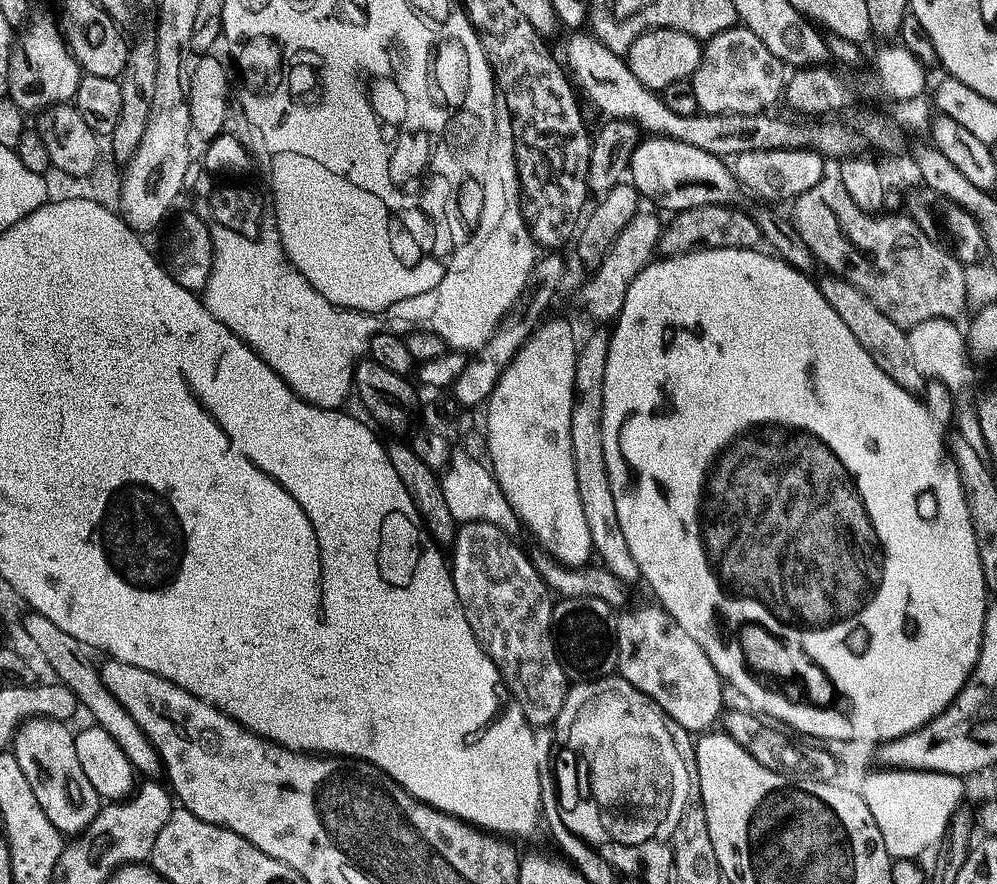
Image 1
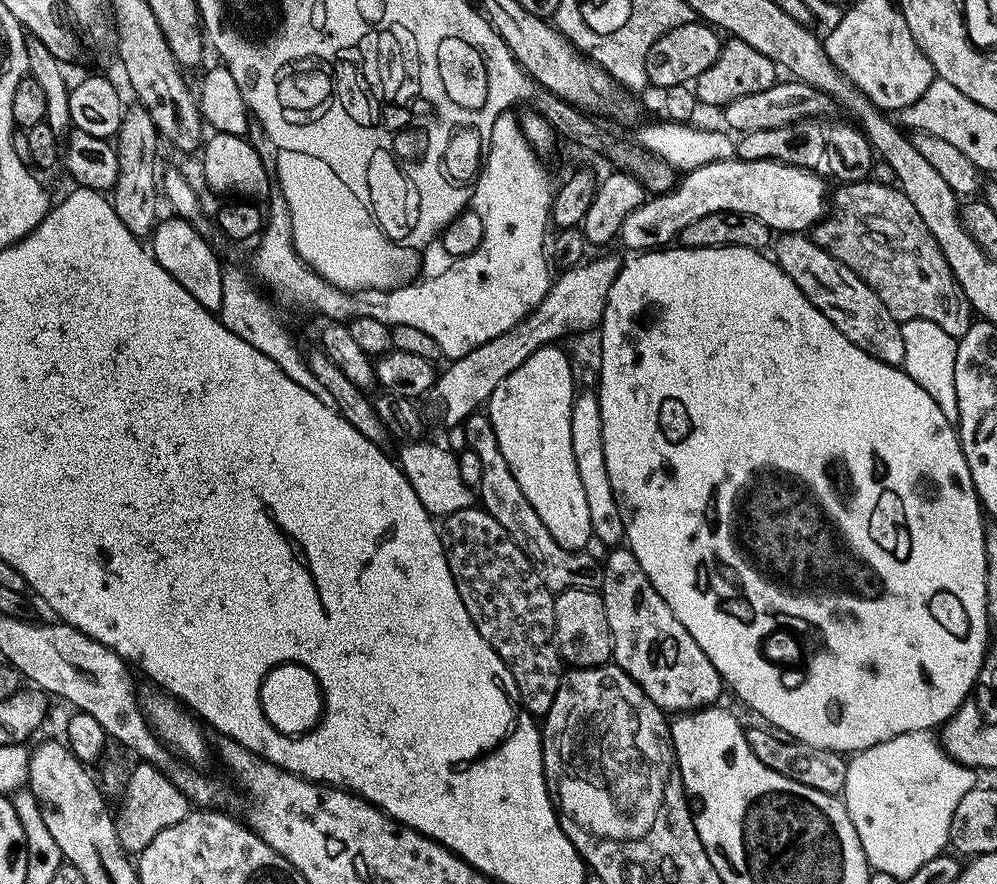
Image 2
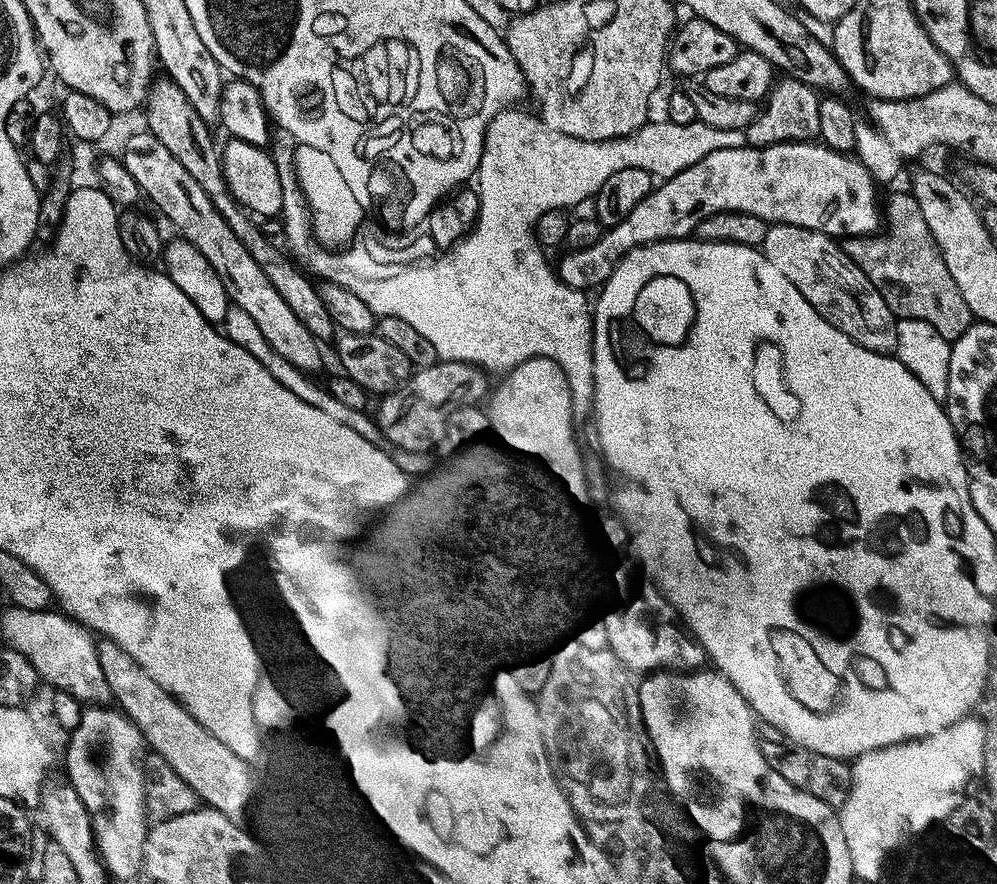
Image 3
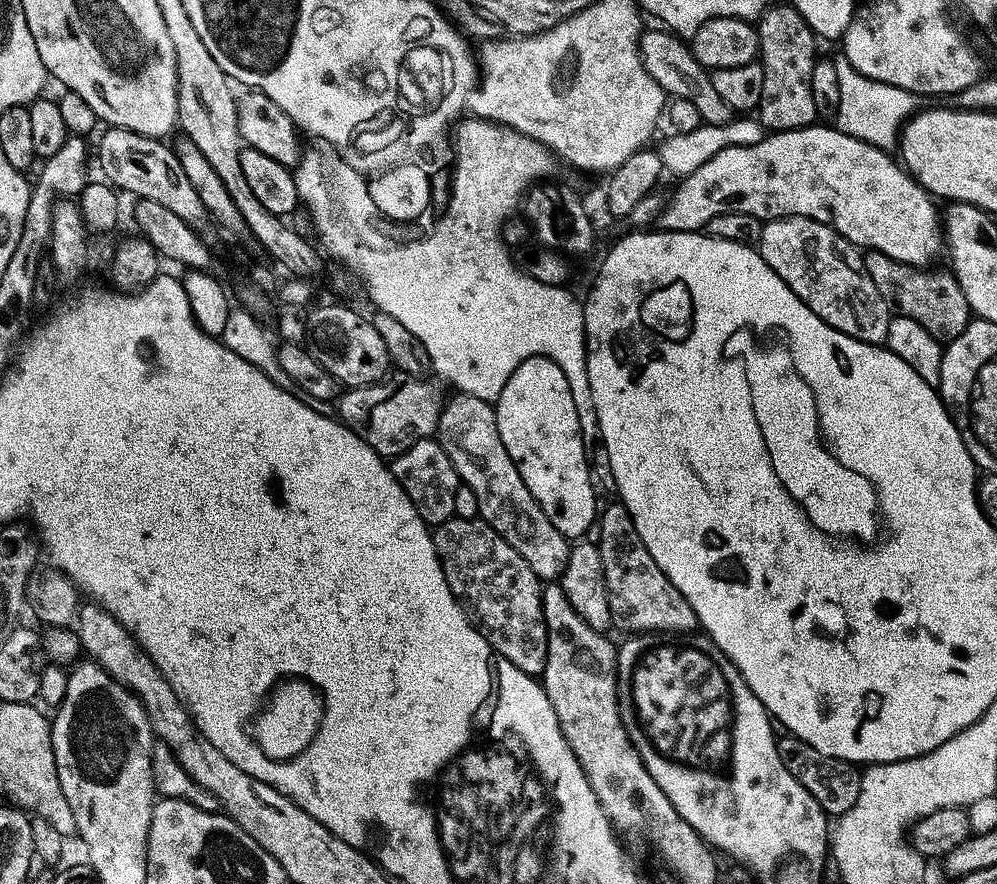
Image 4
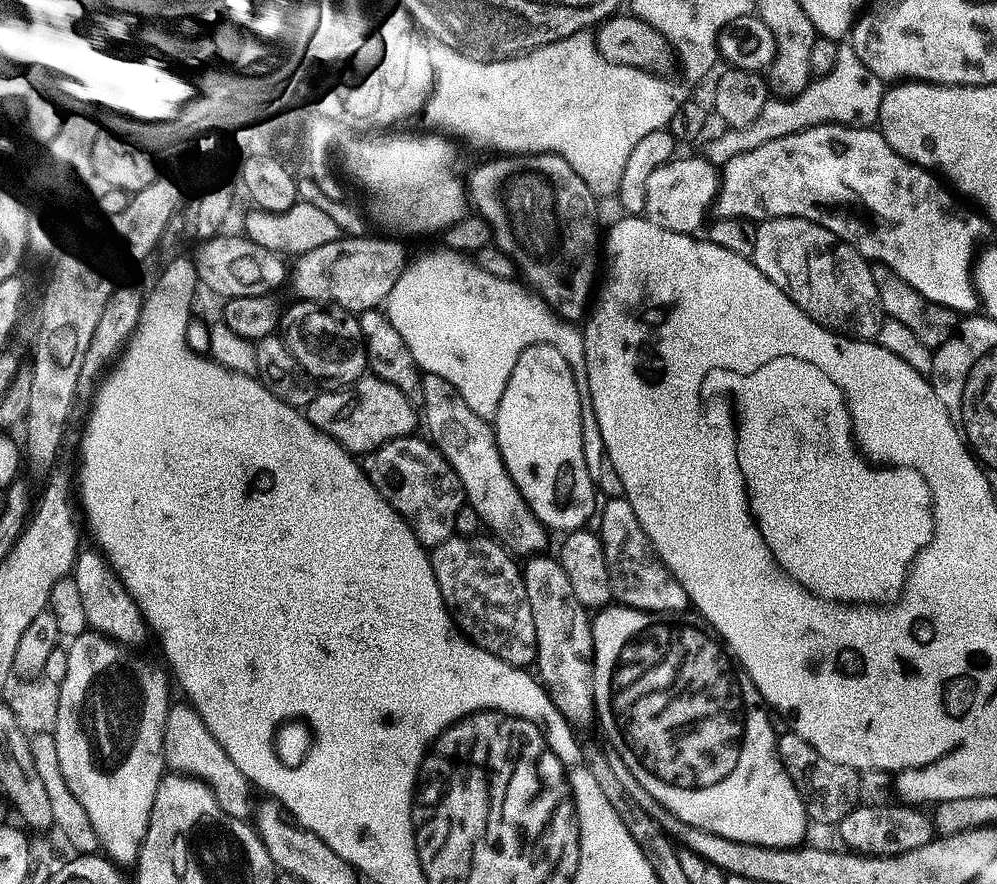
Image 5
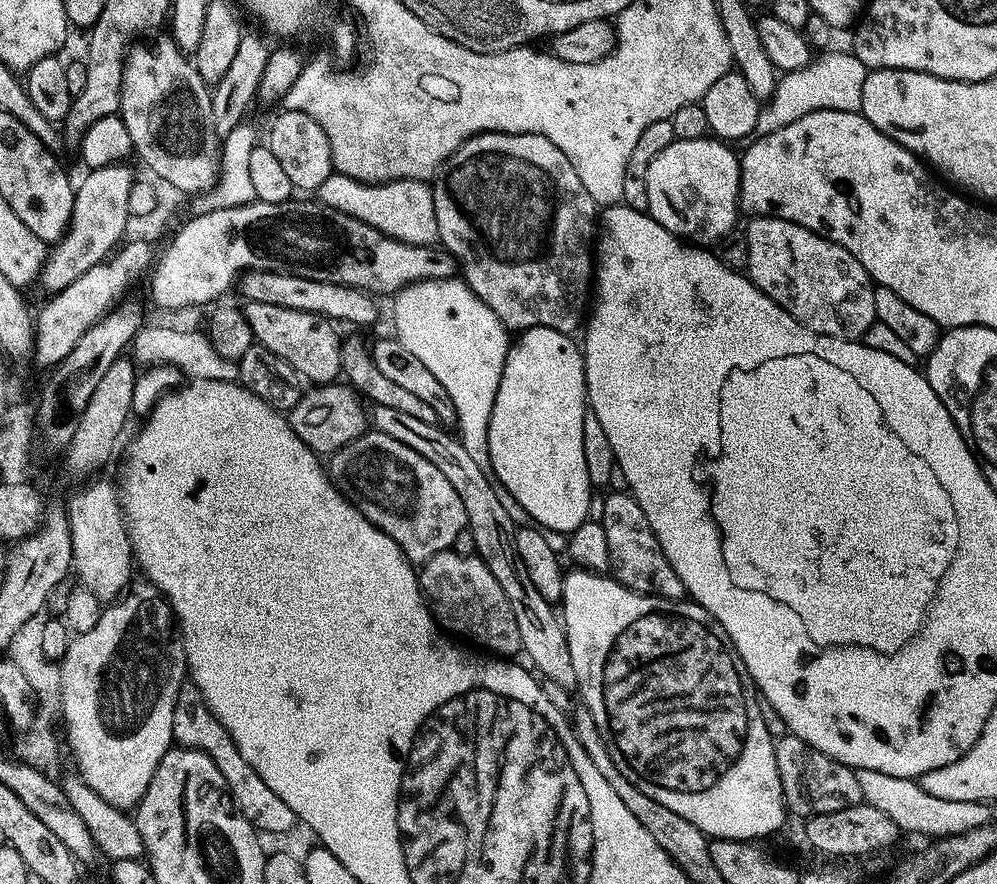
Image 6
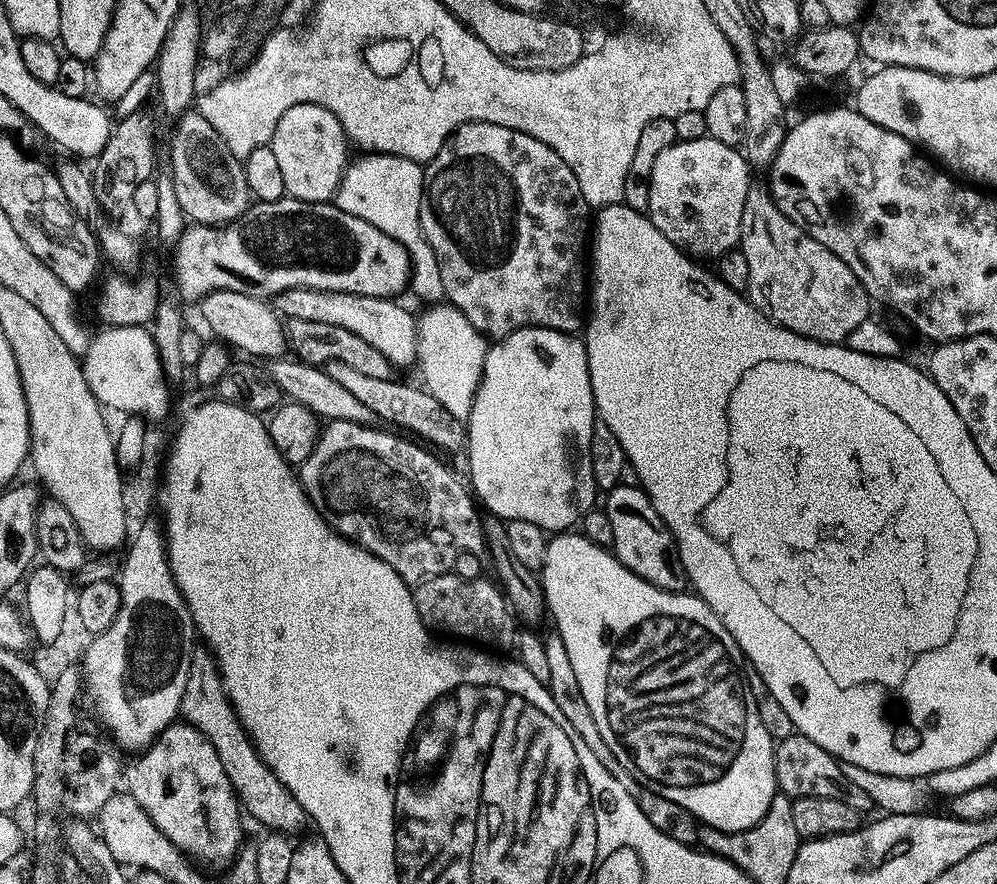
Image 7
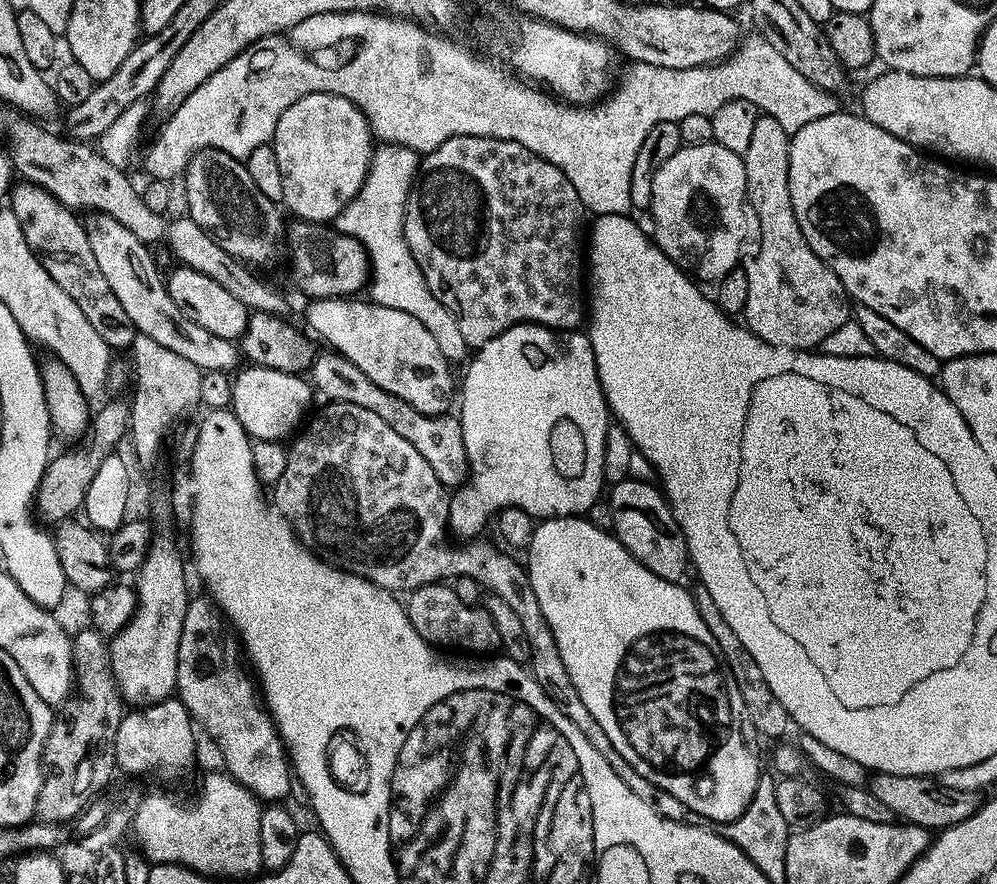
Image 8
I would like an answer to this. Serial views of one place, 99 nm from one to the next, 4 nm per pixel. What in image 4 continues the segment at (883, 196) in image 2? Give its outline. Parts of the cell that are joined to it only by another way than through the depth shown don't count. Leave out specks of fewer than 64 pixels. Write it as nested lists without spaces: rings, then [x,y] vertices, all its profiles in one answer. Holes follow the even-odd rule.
[[[868,252],[864,256],[864,265],[874,286],[878,286],[882,298],[888,303],[893,313],[906,318],[914,318],[914,322],[918,322],[918,326],[922,326],[925,330],[930,330],[930,334],[934,334],[936,340],[941,342],[956,340],[972,323],[974,313],[970,302],[966,302],[966,294],[962,294],[962,286],[956,281],[956,277],[952,275],[951,271],[932,272],[936,270],[911,268],[902,262],[894,262],[894,258],[886,258],[886,254],[881,252]]]

